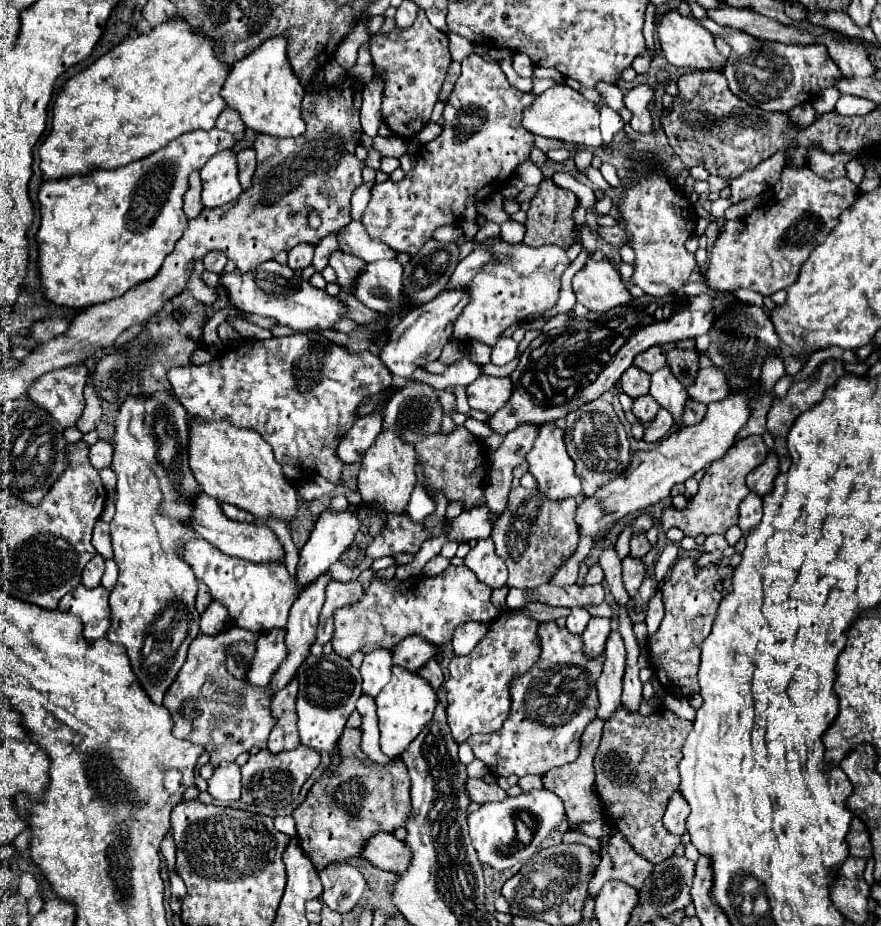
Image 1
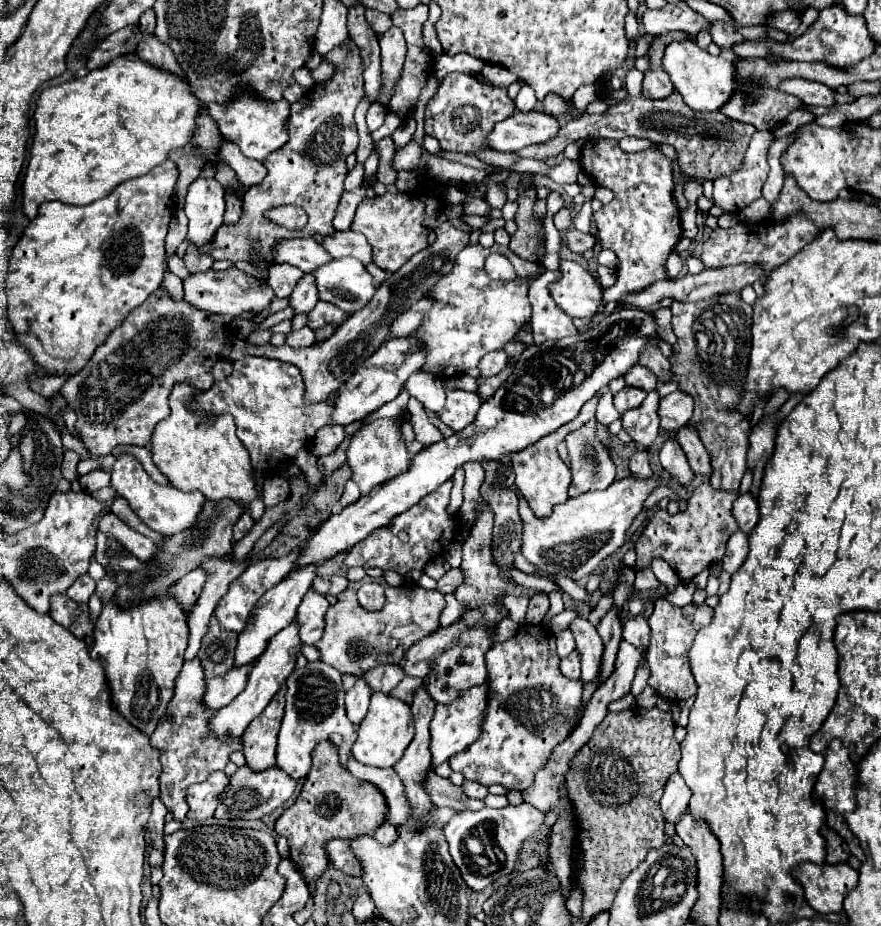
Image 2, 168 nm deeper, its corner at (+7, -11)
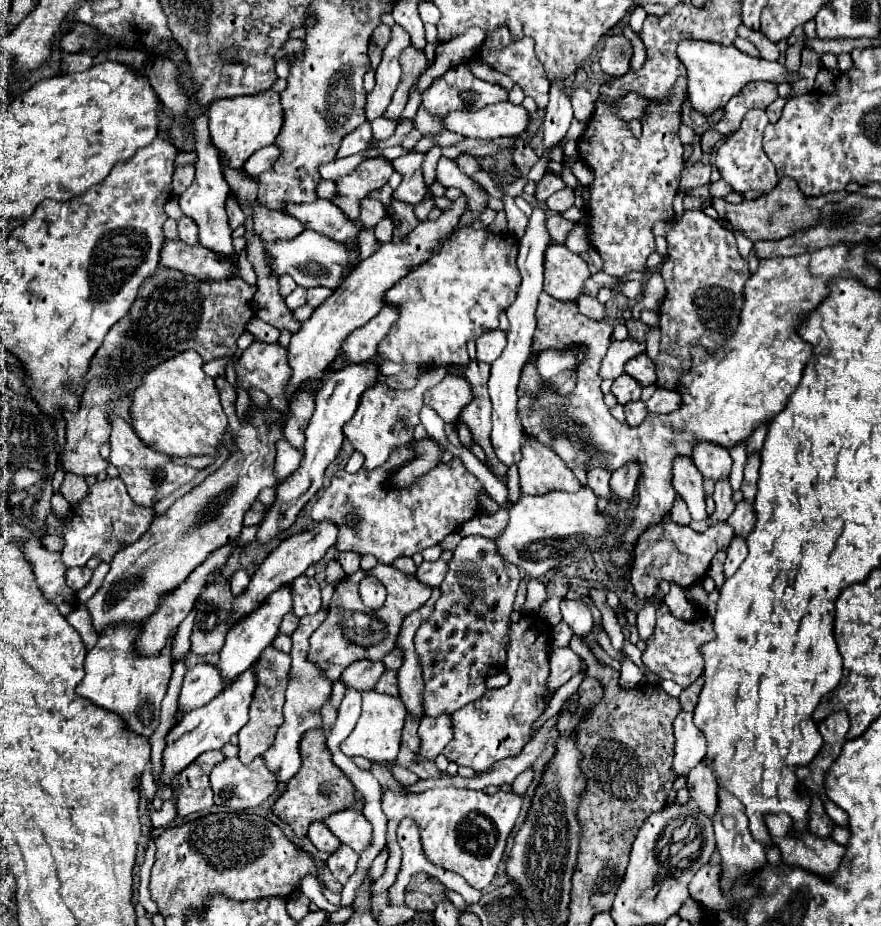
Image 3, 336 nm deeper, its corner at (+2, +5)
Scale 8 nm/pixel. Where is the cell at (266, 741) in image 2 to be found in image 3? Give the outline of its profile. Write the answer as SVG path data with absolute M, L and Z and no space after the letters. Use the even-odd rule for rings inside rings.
M267 646L259 660L253 664L257 674L257 688L249 708L249 722L239 730L239 754L237 758L243 764L251 764L257 756L261 756L275 740L277 728L283 724L283 704L285 704L285 688L287 688L287 672L291 670L291 656Z

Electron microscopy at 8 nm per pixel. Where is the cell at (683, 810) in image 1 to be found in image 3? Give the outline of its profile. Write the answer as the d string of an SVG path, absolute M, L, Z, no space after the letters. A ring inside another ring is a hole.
M681 711L675 718L673 730L675 730L673 770L677 776L689 774L689 770L697 766L707 752L703 732L699 732L699 728L693 724L693 714L685 711Z

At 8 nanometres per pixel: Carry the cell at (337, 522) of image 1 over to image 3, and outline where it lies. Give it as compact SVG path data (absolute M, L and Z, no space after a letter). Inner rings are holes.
M289 586L273 592L257 608L257 612L245 616L239 624L235 624L231 628L231 632L227 632L227 640L219 652L219 662L215 664L215 668L219 670L221 680L225 684L231 684L231 680L237 680L239 674L243 674L247 668L251 668L251 664L259 658L259 652L263 648L267 648L273 642L273 638L279 634L279 624L287 612L291 612L291 590L289 590Z

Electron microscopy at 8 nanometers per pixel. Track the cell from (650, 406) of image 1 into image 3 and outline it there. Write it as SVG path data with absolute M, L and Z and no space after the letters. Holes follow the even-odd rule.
M637 400L637 402L629 402L629 404L625 406L625 424L629 424L629 426L639 426L645 416L647 416L645 402Z

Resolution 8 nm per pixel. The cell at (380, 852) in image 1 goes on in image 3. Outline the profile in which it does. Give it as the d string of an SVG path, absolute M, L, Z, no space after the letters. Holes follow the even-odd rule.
M315 822L311 824L311 828L307 830L307 838L313 842L313 846L321 852L335 852L339 848L339 838L335 834L329 832L329 828L325 828L325 824L321 822Z

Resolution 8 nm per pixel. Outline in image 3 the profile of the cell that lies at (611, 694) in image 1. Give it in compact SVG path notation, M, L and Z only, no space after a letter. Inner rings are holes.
M563 598L561 600L561 616L569 624L569 628L579 636L589 634L593 628L593 618L591 618L589 606L583 600Z

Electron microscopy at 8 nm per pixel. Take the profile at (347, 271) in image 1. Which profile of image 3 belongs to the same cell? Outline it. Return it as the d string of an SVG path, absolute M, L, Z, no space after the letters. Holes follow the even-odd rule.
M255 202L255 210L253 210L253 228L255 228L255 236L261 236L263 240L269 242L289 240L305 230L305 226L299 220L291 218L285 212L263 208L263 204L259 202Z

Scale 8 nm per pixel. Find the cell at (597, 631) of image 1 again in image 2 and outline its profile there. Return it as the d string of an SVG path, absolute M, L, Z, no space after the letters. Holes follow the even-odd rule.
M574 650L570 656L566 656L560 664L560 670L566 678L580 678L580 656L578 650Z

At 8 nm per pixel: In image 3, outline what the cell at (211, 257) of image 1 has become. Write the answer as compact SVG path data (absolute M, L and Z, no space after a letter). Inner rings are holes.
M183 216L181 220L177 220L177 230L179 230L179 238L185 244L197 244L197 228L191 222L191 218Z

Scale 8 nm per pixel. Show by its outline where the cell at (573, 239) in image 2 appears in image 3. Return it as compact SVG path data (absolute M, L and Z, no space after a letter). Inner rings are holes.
M547 212L547 232L559 242L563 244L567 240L567 234L571 232L575 224L569 222L569 220L563 220L559 214L553 214L553 212Z

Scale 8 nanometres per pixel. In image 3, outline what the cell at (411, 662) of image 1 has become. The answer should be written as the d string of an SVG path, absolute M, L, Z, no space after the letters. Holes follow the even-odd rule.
M359 660L351 666L347 666L341 674L341 682L347 688L355 688L359 692L371 690L375 686L375 682L379 680L379 676L385 672L381 662L371 662L371 660Z

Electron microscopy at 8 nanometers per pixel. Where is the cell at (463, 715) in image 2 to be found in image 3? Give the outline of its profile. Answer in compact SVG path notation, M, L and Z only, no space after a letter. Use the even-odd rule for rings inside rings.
M443 714L439 718L423 716L417 734L421 740L419 760L435 760L453 738L451 716L449 714Z

